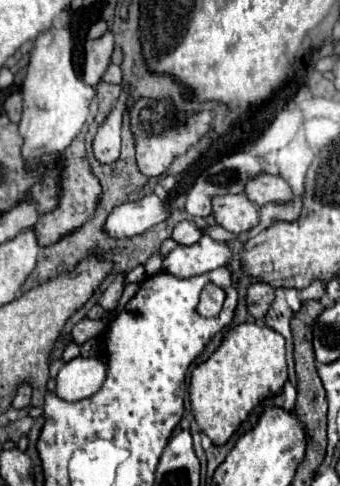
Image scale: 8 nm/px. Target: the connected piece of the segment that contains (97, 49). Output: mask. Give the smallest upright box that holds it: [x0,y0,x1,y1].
[83,30,113,86]

